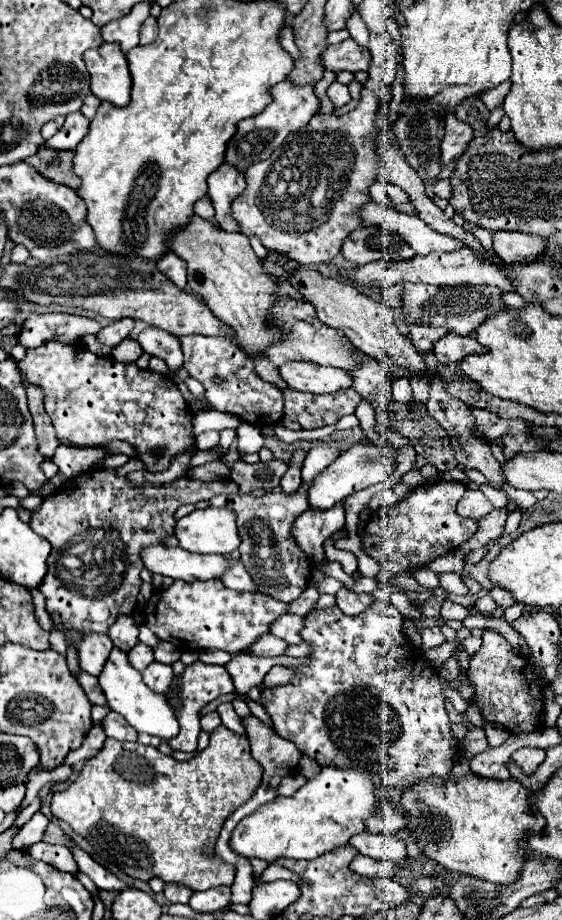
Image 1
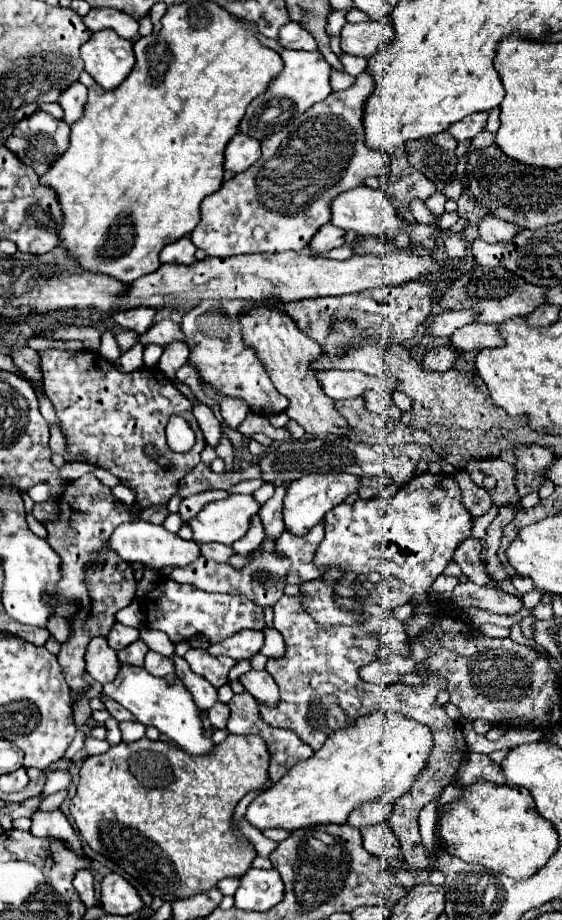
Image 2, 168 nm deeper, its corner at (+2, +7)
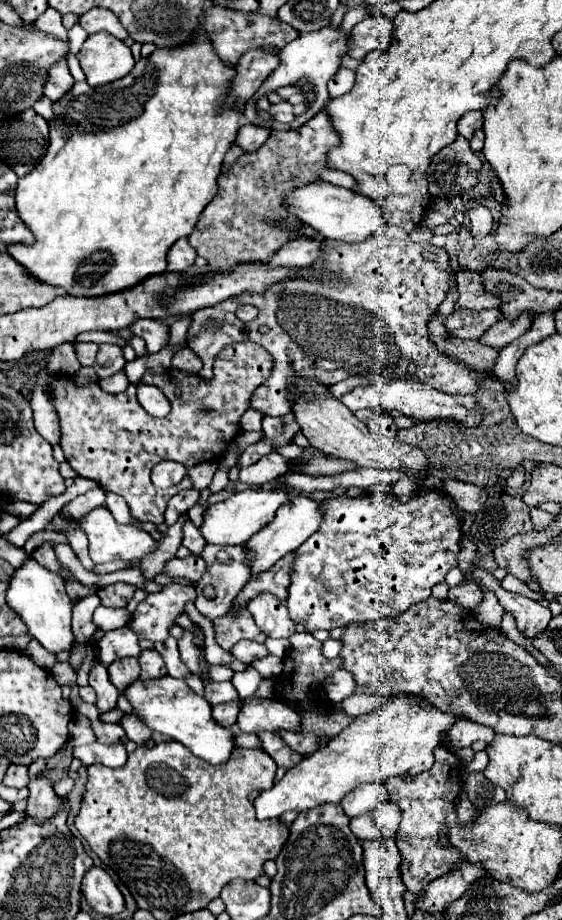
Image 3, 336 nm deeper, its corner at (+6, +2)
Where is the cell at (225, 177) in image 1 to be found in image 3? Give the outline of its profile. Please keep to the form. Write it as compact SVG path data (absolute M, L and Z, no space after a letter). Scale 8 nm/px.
M244 124L238 134L236 134L236 144L244 150L244 152L254 152L258 150L270 136L270 128L260 128L260 126L252 126L252 124Z

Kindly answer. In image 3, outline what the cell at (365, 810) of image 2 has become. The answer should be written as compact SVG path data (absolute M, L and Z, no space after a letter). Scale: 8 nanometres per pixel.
M366 782L364 786L358 786L356 790L352 790L352 794L346 794L344 802L340 804L350 818L356 818L360 814L374 810L384 800L388 800L386 786L380 782Z

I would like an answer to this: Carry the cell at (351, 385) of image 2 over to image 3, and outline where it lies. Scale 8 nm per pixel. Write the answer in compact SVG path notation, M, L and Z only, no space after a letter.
M390 380L388 384L378 386L358 386L352 392L344 394L340 402L356 412L360 408L384 408L384 410L398 410L400 414L412 418L414 422L428 422L428 420L454 420L466 428L476 428L482 422L484 408L478 404L476 396L450 396L430 386L420 386L420 382L408 380Z

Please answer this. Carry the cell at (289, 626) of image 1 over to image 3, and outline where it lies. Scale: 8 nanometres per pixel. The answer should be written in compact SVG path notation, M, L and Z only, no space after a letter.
M266 656L266 658L260 658L260 660L252 662L252 666L254 666L264 678L276 678L276 676L280 676L284 664L282 664L282 658Z

